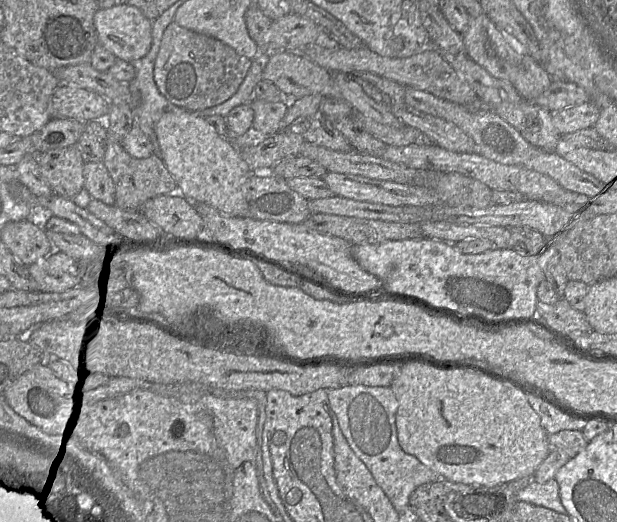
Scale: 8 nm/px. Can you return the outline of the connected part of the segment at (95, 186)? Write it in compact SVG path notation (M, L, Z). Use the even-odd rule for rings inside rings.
M86 162L83 169L84 188L91 198L106 205L115 204L115 188L107 168L102 162Z

